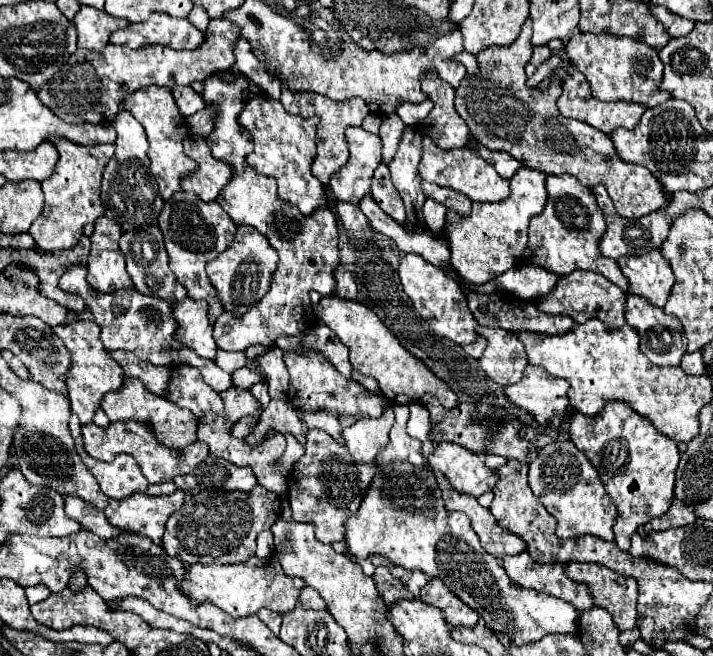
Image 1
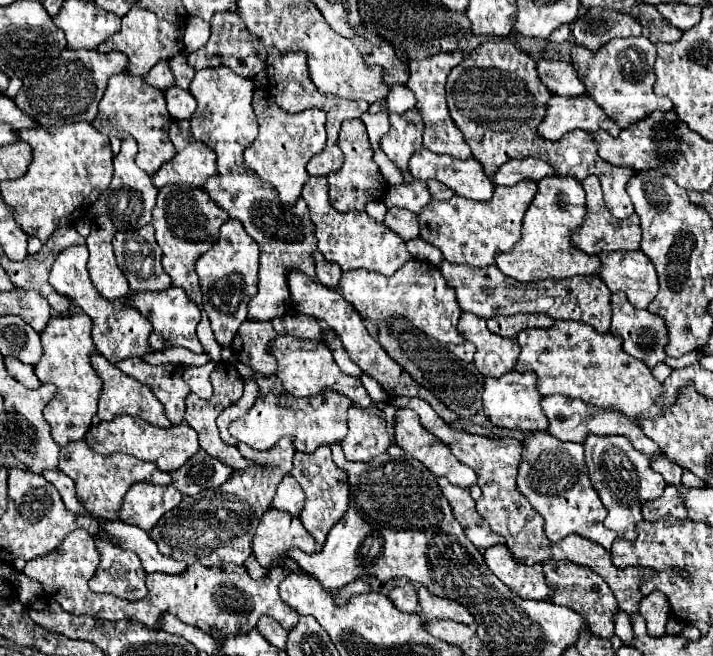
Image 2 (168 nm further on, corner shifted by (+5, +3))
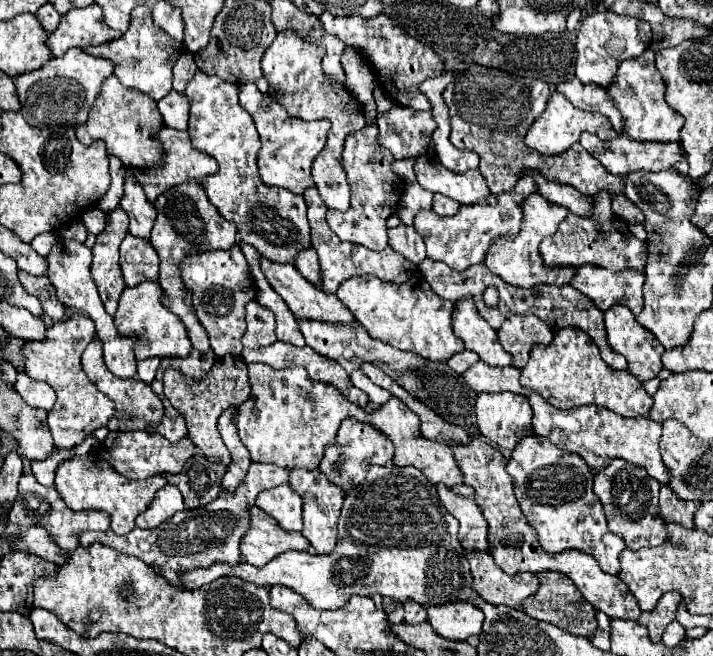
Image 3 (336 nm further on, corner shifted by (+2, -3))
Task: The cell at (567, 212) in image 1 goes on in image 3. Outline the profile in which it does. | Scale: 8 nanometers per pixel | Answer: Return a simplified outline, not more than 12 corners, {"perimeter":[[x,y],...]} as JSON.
{"perimeter":[[540,194],[522,204],[516,238],[498,238],[484,264],[506,284],[568,284],[574,268],[550,272],[538,244],[566,208]]}

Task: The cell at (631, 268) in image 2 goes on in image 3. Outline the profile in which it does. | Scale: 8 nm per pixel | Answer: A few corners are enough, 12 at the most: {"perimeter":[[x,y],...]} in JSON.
{"perimeter":[[586,264],[570,284],[600,310],[614,304],[638,316],[642,272]]}

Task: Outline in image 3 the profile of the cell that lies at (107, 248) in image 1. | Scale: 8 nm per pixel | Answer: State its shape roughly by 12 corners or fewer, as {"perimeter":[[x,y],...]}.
{"perimeter":[[118,206],[92,248],[92,278],[104,308],[116,314],[126,288],[118,248],[128,216]]}

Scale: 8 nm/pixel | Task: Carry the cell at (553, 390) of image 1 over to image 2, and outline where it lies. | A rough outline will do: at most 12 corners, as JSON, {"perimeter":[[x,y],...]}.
{"perimeter":[[537,376],[485,380],[483,406],[495,426],[541,432]]}

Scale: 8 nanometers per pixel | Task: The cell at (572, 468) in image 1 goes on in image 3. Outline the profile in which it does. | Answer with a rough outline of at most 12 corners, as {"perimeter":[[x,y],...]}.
{"perimeter":[[526,436],[506,472],[546,552],[620,574],[584,460]]}

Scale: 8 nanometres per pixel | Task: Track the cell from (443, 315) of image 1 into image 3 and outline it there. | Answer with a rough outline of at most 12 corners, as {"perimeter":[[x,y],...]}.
{"perimeter":[[352,276],[336,296],[372,338],[446,362],[454,302],[424,278]]}

